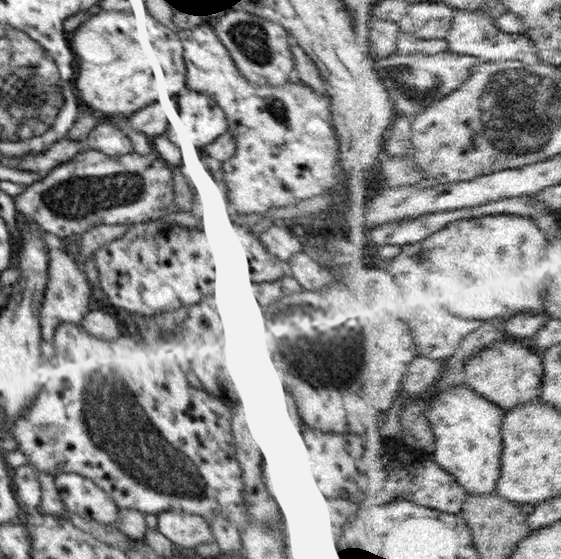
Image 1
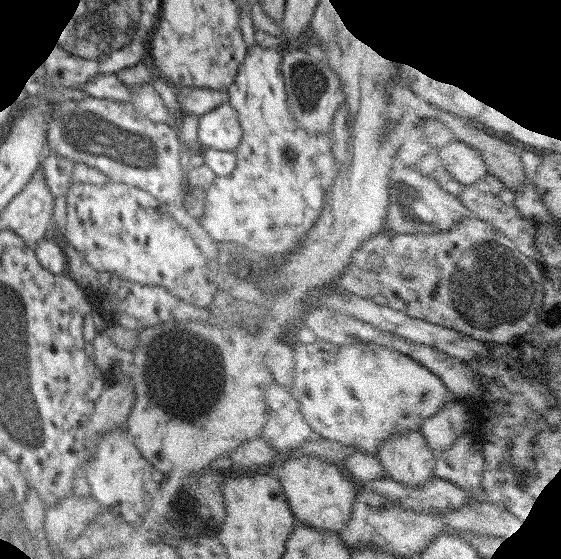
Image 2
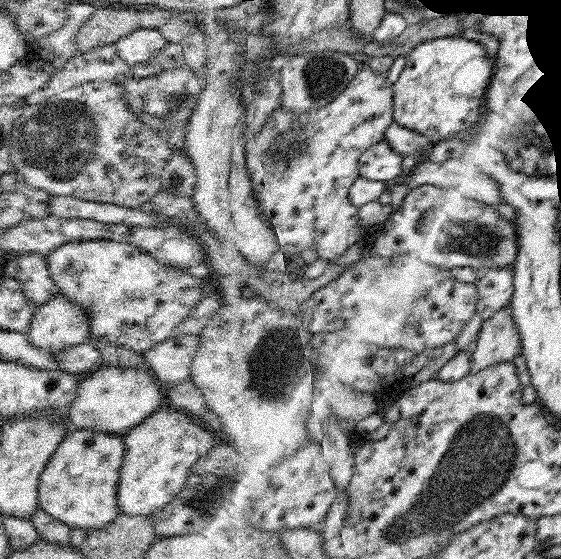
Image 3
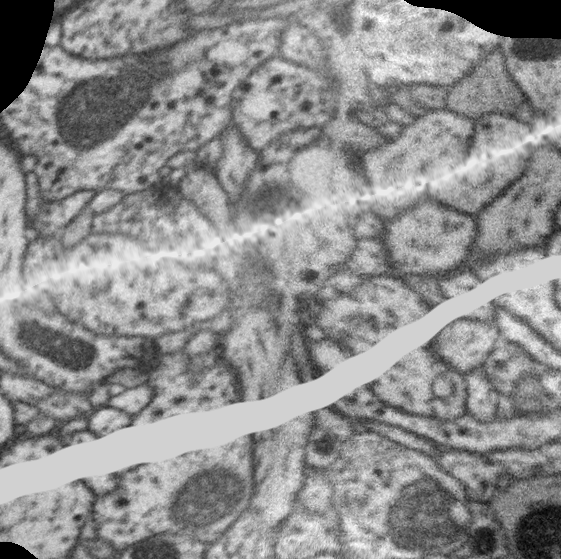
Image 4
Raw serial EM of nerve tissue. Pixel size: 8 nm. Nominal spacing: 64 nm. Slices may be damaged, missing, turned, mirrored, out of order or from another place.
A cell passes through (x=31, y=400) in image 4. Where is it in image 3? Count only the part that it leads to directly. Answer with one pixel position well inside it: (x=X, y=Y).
(x=482, y=188)

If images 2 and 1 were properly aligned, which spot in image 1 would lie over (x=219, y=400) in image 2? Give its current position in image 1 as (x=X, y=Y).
(x=364, y=343)

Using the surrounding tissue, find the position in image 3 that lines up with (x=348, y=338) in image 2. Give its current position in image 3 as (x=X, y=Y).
(x=161, y=255)

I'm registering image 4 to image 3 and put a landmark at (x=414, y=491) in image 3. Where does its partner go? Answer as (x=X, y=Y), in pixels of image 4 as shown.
(x=169, y=96)

